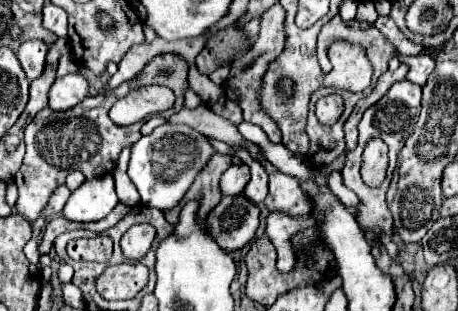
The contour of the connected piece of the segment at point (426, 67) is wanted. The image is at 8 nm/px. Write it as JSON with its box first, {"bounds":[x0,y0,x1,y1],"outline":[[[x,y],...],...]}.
{"bounds":[400,54,434,86],"outline":[[[418,54],[418,56],[400,56],[402,62],[406,62],[410,66],[410,72],[408,72],[408,80],[418,84],[418,86],[424,86],[426,84],[426,78],[430,76],[430,72],[434,70],[434,56],[430,54]]]}

